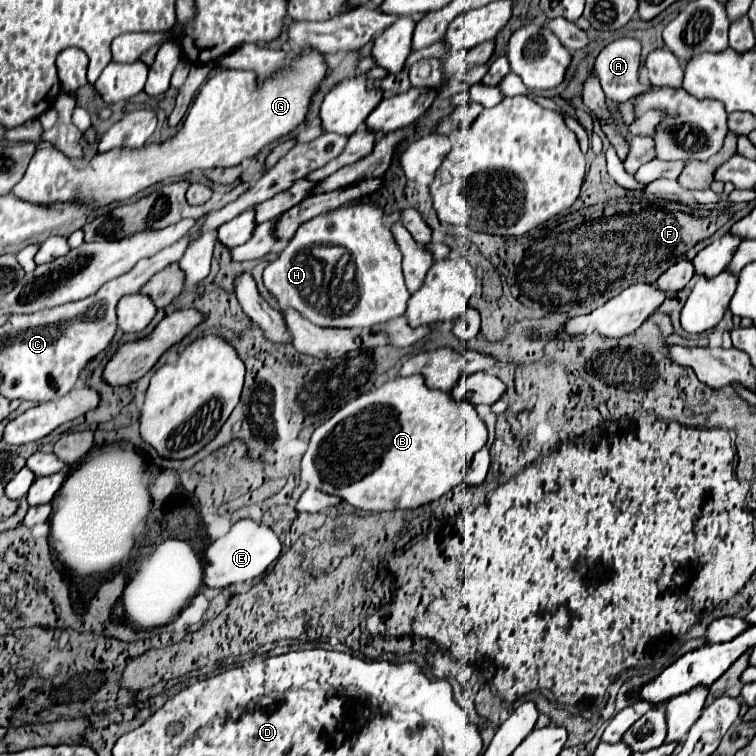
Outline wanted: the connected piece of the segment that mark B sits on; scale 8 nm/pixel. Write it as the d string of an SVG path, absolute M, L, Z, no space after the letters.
M423 375L397 377L393 381L387 381L383 387L379 387L375 391L369 391L369 393L357 397L355 401L347 403L345 407L337 409L333 413L333 417L329 417L323 425L319 425L315 429L315 433L311 435L309 449L307 449L307 453L303 455L303 461L301 461L301 479L305 483L309 483L311 487L317 487L319 491L325 491L325 493L341 497L343 501L347 501L349 505L353 505L355 509L361 509L361 511L373 511L373 513L377 513L377 511L393 511L393 509L413 509L413 507L419 507L419 505L425 505L425 503L431 503L431 501L439 499L445 491L449 491L455 485L459 485L465 479L465 471L471 465L473 455L479 449L483 449L485 443L487 443L487 425L477 415L475 405L471 405L469 401L455 401L451 397L451 393L427 387Z

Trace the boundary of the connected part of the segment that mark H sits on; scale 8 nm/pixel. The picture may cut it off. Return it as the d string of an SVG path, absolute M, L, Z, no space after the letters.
M349 201L343 207L325 211L321 215L309 219L307 223L299 225L299 229L293 235L293 239L289 241L289 245L277 255L277 259L273 259L265 267L263 283L265 283L267 291L277 299L281 309L295 309L301 317L305 317L307 321L311 321L313 325L319 325L319 327L371 327L371 325L377 325L377 323L385 323L389 319L395 319L395 317L403 315L405 309L407 309L407 299L409 299L409 291L405 287L405 279L403 271L401 271L399 245L395 243L395 237L393 237L391 229L385 227L385 209L381 205L377 205L377 203L371 203L371 201Z

